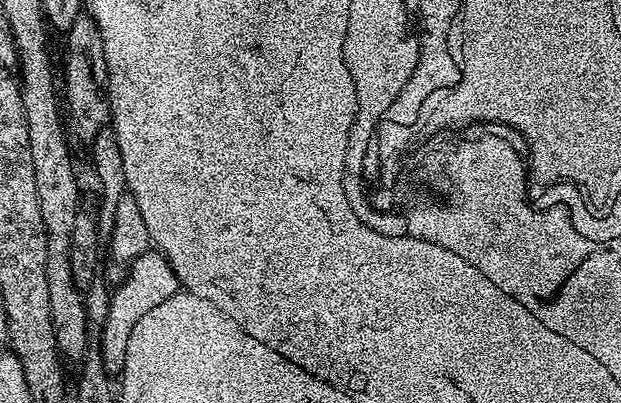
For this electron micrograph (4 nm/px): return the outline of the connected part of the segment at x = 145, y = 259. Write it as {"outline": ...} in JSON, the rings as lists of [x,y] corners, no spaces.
{"outline":[[[149,249],[142,257],[133,261],[132,266],[127,268],[124,280],[117,289],[111,292],[109,307],[103,312],[104,328],[100,331],[98,348],[101,353],[105,369],[112,377],[119,376],[126,365],[126,345],[130,345],[130,333],[134,333],[134,325],[138,325],[145,313],[150,313],[162,301],[170,301],[176,292],[181,290],[180,282],[170,261],[159,251]]]}

